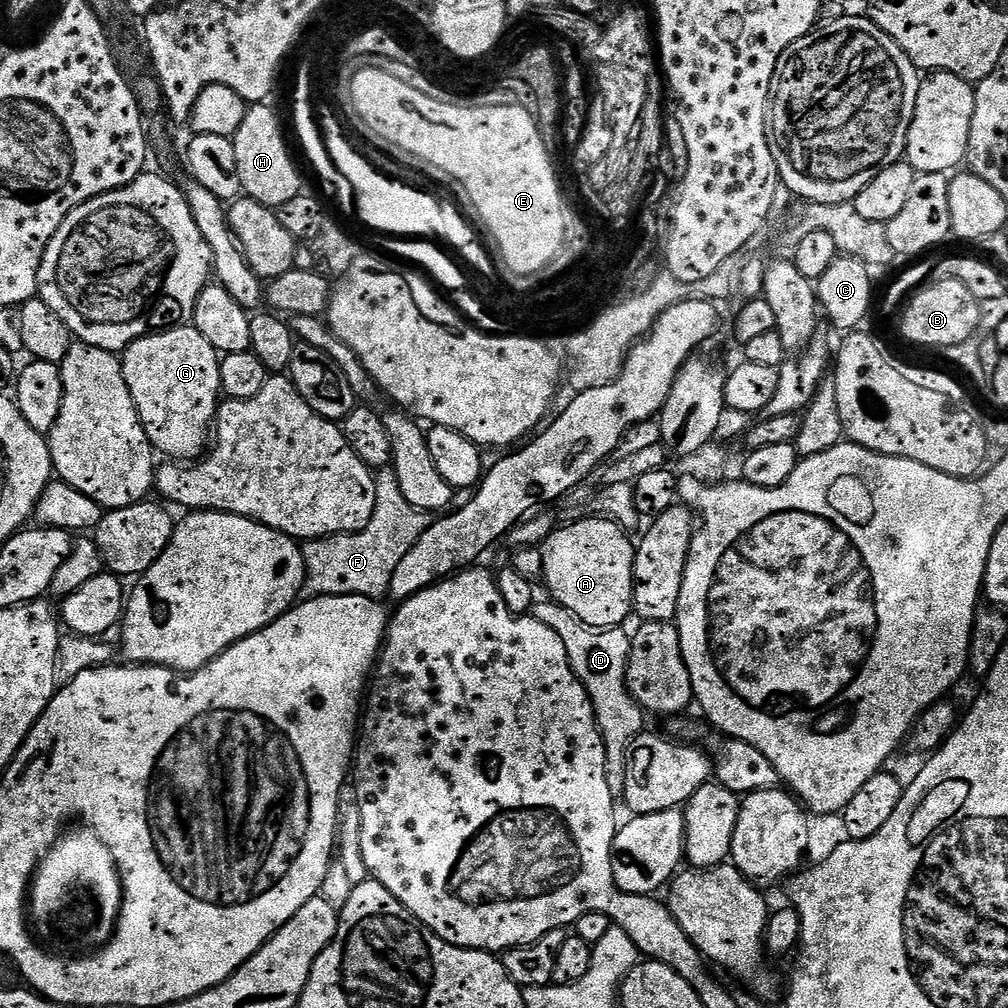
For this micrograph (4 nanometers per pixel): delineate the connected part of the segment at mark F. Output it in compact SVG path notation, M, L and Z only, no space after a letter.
M388 470L381 471L376 476L376 509L372 520L362 531L323 540L309 540L303 545L307 595L312 598L317 596L387 597L398 562L402 562L402 558L412 549L417 538L424 533L425 527L425 517L406 502L406 498L400 493L400 483L395 475Z

